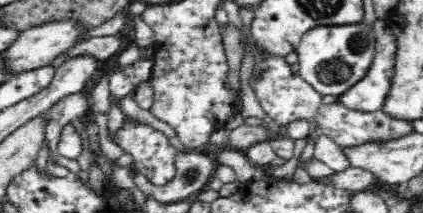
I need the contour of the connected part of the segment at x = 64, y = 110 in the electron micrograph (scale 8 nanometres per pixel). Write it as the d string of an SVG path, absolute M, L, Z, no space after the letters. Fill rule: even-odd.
M84 91L59 99L55 105L42 113L42 117L44 117L44 136L51 147L49 157L56 165L71 167L72 175L75 176L82 174L79 164L76 160L67 160L66 157L61 156L56 149L57 142L60 140L63 127L69 124L71 119L87 116L89 109L89 92Z

